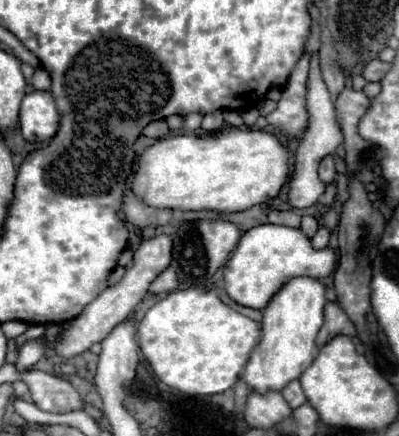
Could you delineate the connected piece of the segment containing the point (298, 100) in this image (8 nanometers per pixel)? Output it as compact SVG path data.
M303 55L295 69L289 75L287 85L281 89L281 99L277 109L267 115L267 121L281 129L283 133L301 139L307 127L307 111L305 111L305 83L307 83L307 59L311 55Z

